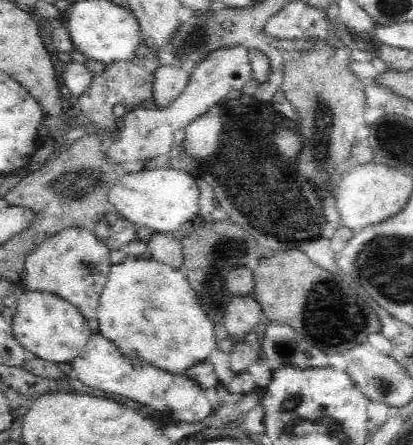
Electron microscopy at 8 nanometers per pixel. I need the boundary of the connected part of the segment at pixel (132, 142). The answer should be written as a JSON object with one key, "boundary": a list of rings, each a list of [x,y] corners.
{"boundary":[[[244,45],[214,49],[204,57],[204,61],[196,64],[186,90],[169,107],[154,110],[138,106],[138,109],[127,110],[119,123],[119,138],[107,143],[108,159],[127,166],[142,167],[146,161],[166,155],[174,143],[176,130],[184,129],[205,111],[219,105],[232,91],[241,91],[251,80],[250,50]]]}

